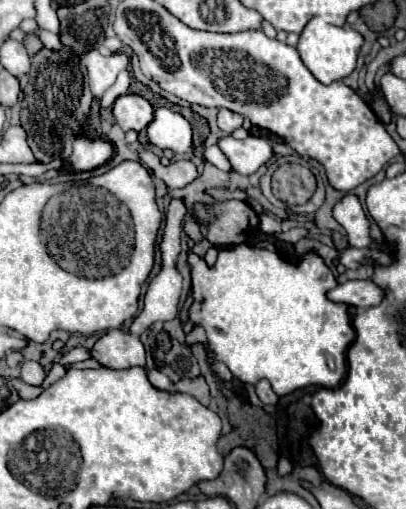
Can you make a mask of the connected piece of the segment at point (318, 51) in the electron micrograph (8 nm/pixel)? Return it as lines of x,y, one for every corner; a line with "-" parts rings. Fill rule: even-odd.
313,18
307,22
307,26
303,28
301,36
299,36
299,44
297,44
297,52
303,60
303,64
309,68
309,72
323,84
331,84
337,80
343,80
345,76
349,76
355,70
355,62
357,62
357,54
359,48
363,44
363,36
353,30
353,28
343,28
343,26
333,26
321,18

